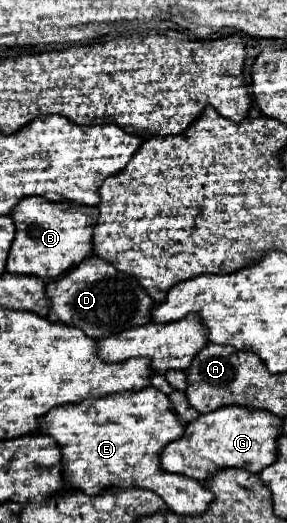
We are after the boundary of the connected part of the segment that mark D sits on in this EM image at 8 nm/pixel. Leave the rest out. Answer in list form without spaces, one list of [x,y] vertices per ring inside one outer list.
[[[95,255],[87,257],[79,267],[67,271],[65,275],[49,281],[47,295],[51,297],[51,321],[75,325],[93,339],[103,339],[149,323],[151,309],[155,305],[135,277],[117,271],[109,261]]]

